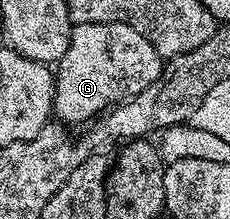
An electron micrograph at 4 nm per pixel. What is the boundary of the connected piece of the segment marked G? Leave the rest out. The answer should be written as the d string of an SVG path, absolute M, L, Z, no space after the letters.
M124 21L75 25L71 30L69 47L53 73L54 116L67 127L79 125L82 121L94 122L114 105L120 105L133 95L141 95L141 91L145 91L145 87L163 76L164 72L164 58L160 57L153 43Z

